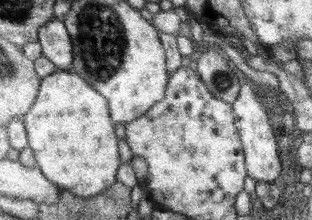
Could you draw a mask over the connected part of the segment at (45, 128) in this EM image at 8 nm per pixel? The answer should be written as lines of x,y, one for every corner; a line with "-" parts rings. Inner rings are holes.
54,19
46,22
38,30
38,41
42,46
42,55
46,56
56,66
57,70
40,79
36,101
31,110
23,116
28,146
33,149
34,157
37,158
37,166
47,180
78,197
97,196
116,181
116,174
121,164
117,148
117,134
115,133
114,122
110,119
107,99
86,80
71,71
73,47
71,37
63,21

